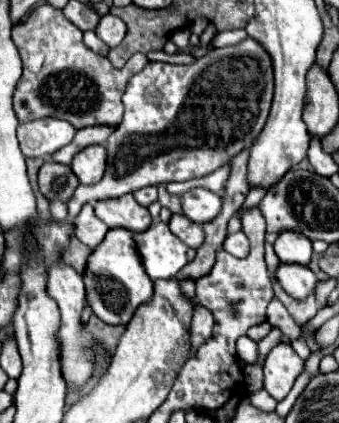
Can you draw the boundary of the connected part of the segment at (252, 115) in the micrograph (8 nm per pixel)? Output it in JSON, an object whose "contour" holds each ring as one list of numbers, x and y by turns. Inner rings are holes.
{"contour":[[244,38,234,46,212,48,202,58,196,58,192,64,166,64,166,62,148,62,146,68,130,78,124,92,124,118,110,134,106,142,108,150,108,164,106,172,100,182,90,186,78,186,74,196,68,202,68,218,66,222,48,222,48,224,34,224,32,234,38,240,38,250,46,260,46,268,60,260,60,252,68,246,72,234,72,220,78,216,80,208,90,202,104,198,118,198,128,192,136,192,146,186,158,186,168,182,182,182,190,178,206,176,218,170,222,164,232,160,238,152,252,146,256,136,266,124,272,94,274,94,274,74,272,74,272,60,270,54,258,44,254,38]]}

